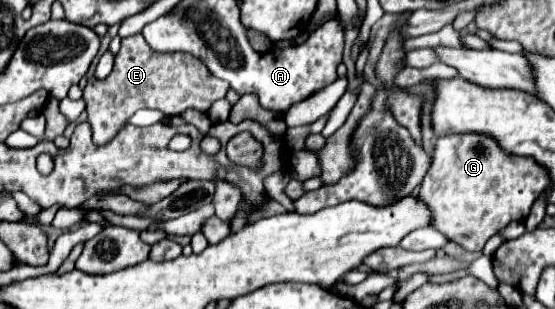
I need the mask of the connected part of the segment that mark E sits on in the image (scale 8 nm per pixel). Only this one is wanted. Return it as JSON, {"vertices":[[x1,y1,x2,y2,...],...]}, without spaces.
{"vertices":[[137,33,121,41,115,67,105,79,91,77,87,81,83,101,87,103,85,111,87,123,93,131,93,141,95,145,105,145,115,139,119,129,123,129,139,109,159,109,165,115,177,115,189,107,209,111,217,99,225,97,227,89,227,81,213,77,201,59,189,53,157,53,147,45,141,33]]}

